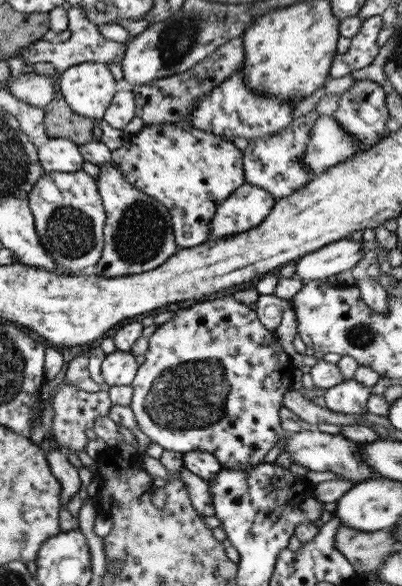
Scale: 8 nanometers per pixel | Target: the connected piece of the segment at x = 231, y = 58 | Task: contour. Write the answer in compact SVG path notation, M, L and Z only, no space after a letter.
M237 37L221 45L214 53L188 71L155 79L146 85L135 85L131 92L136 101L136 116L142 119L144 126L189 121L190 113L192 109L196 109L198 99L206 97L208 92L220 85L227 77L242 69L244 56L243 39Z

